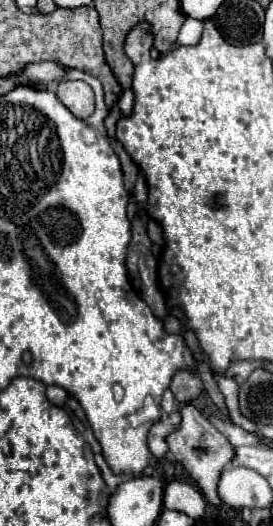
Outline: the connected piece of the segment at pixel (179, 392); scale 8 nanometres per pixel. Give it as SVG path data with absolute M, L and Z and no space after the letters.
M179 371L173 377L169 389L173 391L173 395L175 395L175 399L179 403L187 403L187 401L195 399L203 391L203 383L201 383L201 379L193 379L191 371Z

